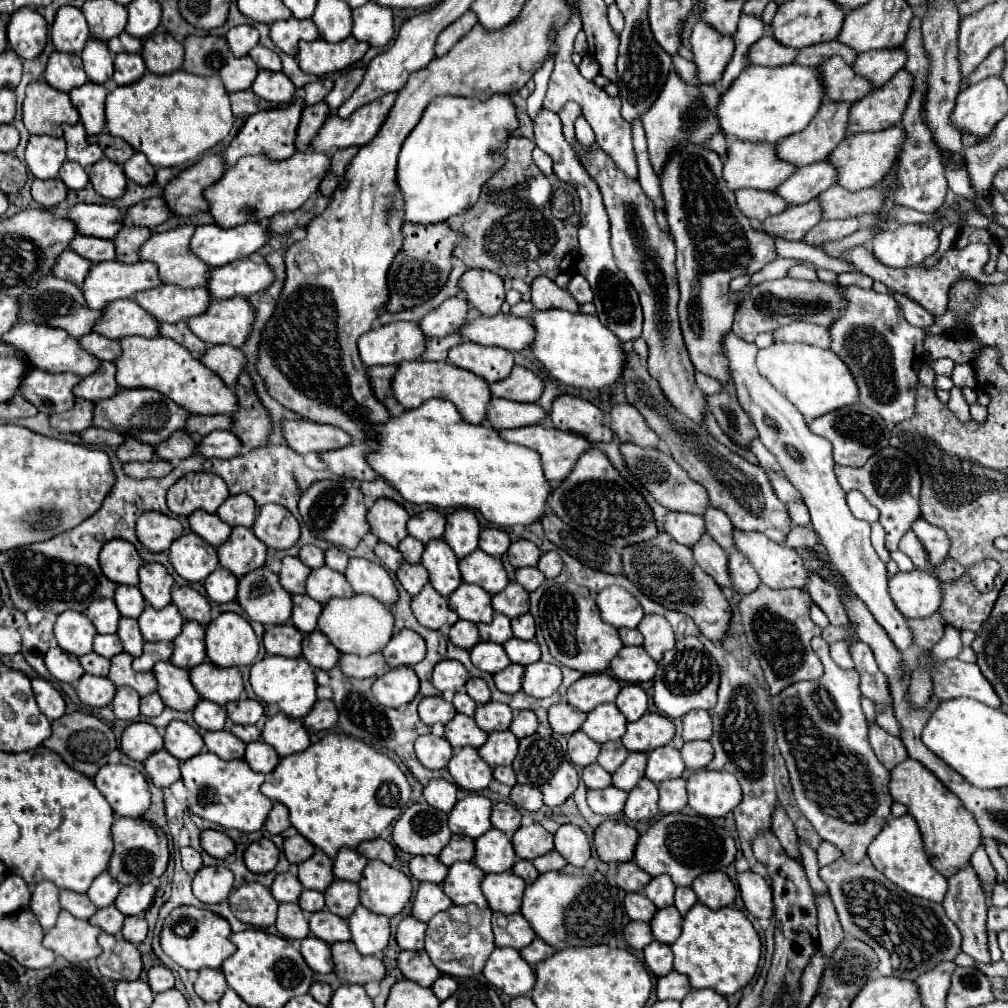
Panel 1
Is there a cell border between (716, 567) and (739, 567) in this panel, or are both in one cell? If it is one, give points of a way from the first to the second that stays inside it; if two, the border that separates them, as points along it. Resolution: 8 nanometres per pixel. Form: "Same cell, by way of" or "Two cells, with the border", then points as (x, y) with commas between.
Two cells, with the border (729, 552), (729, 561), (727, 562), (727, 568), (730, 568), (731, 584), (734, 584), (736, 591)

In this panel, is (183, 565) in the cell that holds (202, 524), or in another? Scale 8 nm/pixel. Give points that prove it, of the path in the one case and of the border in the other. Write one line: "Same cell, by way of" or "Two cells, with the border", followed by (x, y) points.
Two cells, with the border (189, 530), (192, 530), (194, 533), (197, 533), (202, 539), (204, 539), (204, 541), (207, 541), (210, 545), (213, 545), (216, 548)

